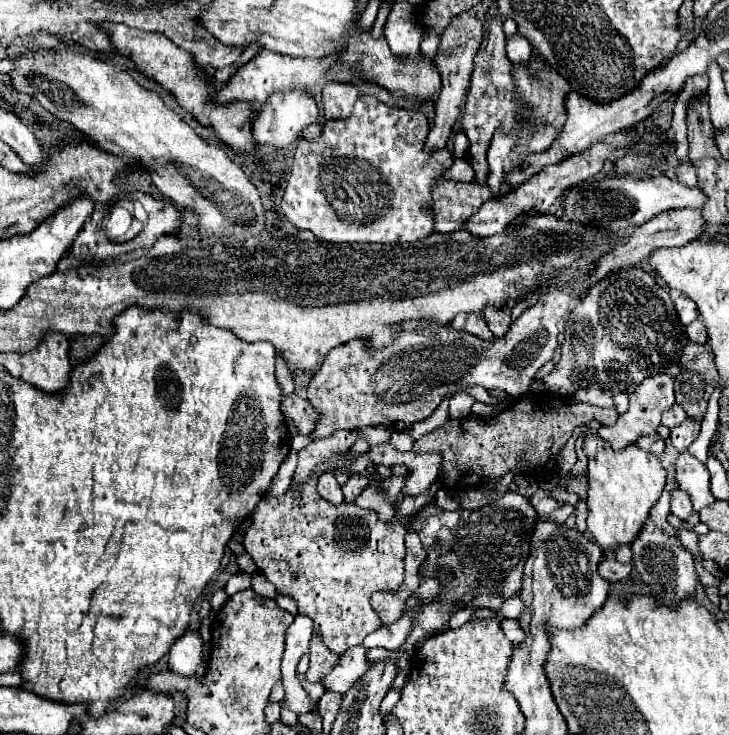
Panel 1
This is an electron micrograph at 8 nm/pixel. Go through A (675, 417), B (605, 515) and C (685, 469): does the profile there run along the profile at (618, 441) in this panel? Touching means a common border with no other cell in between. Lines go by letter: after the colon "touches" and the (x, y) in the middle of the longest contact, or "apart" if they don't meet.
A: touches (665, 412)
B: touches (611, 444)
C: apart

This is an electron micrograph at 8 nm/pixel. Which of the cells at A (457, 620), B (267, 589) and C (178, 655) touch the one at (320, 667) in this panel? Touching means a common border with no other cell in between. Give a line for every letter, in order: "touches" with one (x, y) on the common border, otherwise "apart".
A: apart
B: apart
C: apart

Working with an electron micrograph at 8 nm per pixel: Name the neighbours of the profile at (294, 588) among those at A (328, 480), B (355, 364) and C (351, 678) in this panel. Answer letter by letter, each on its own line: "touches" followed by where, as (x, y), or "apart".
A: touches (323, 497)
B: touches (333, 432)
C: touches (349, 648)

